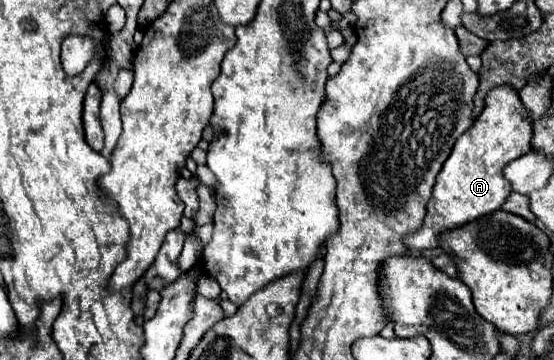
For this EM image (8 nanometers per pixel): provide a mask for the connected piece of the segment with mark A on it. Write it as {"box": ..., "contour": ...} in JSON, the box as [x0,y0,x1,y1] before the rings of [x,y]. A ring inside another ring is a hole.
{"box":[404,86,532,252],"contour":[[[498,86],[488,92],[486,106],[474,124],[456,140],[456,146],[444,162],[438,182],[432,190],[432,198],[426,206],[426,218],[416,234],[406,234],[404,244],[412,252],[424,248],[436,248],[438,238],[444,230],[462,226],[478,216],[500,210],[504,200],[510,196],[510,182],[504,178],[504,166],[524,156],[532,146],[532,120],[520,96],[512,86]]]}

